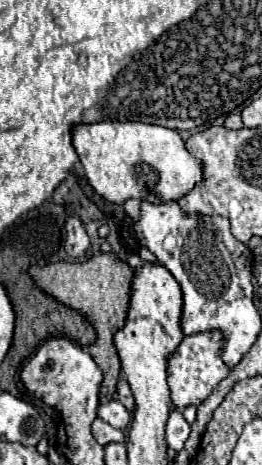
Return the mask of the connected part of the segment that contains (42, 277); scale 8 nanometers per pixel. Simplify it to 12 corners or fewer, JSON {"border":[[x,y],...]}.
{"border":[[113,253],[28,271],[45,293],[85,315],[87,351],[113,401],[121,363],[113,345],[135,277]]}

